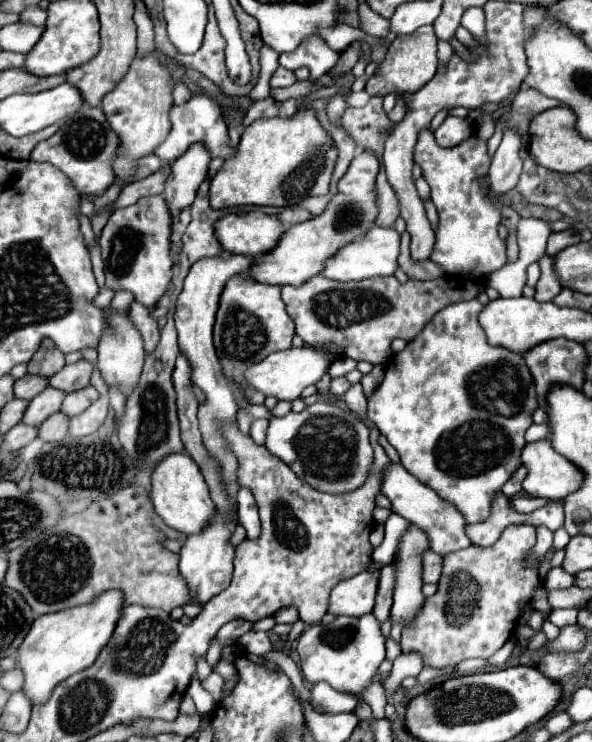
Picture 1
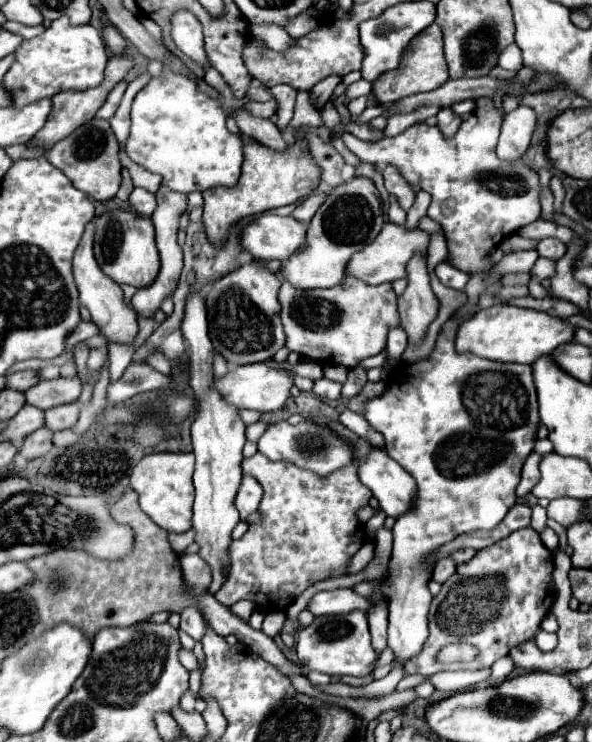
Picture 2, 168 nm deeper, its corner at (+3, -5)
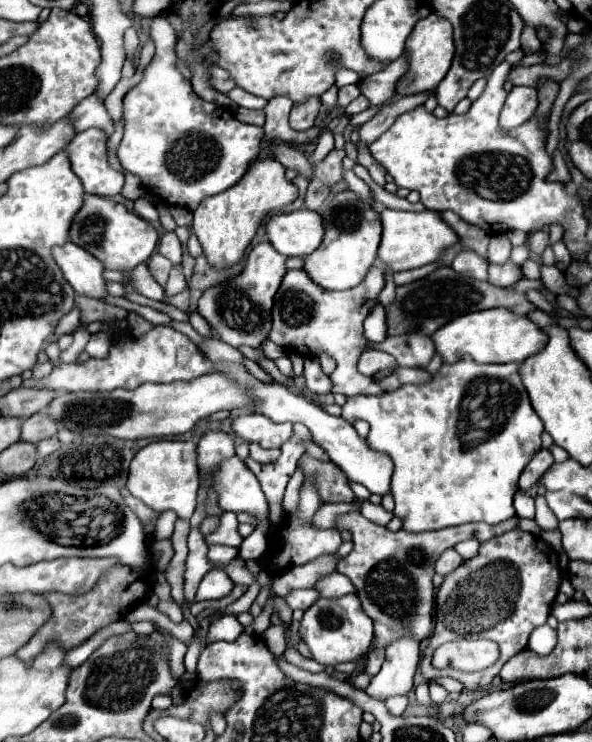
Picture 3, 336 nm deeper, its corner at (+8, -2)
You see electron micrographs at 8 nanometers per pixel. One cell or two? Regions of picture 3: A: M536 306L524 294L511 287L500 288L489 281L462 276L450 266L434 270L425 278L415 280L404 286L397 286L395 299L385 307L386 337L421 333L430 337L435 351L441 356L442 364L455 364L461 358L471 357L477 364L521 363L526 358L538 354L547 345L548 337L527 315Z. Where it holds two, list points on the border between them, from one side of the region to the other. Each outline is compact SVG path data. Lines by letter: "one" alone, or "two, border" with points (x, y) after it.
A: two, border (526, 315), (515, 314), (504, 307), (471, 311), (448, 321), (430, 337)

